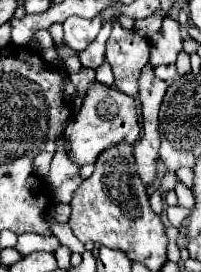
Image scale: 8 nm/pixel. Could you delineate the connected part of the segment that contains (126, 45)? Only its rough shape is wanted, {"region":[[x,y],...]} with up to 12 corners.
{"region":[[115,23],[105,55],[117,89],[135,95],[149,41]]}

